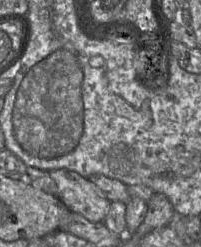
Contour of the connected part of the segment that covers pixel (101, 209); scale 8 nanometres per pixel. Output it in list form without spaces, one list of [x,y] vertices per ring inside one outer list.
[[[65,168],[49,171],[57,186],[57,196],[72,212],[91,222],[103,222],[111,202],[90,181],[75,171]]]

